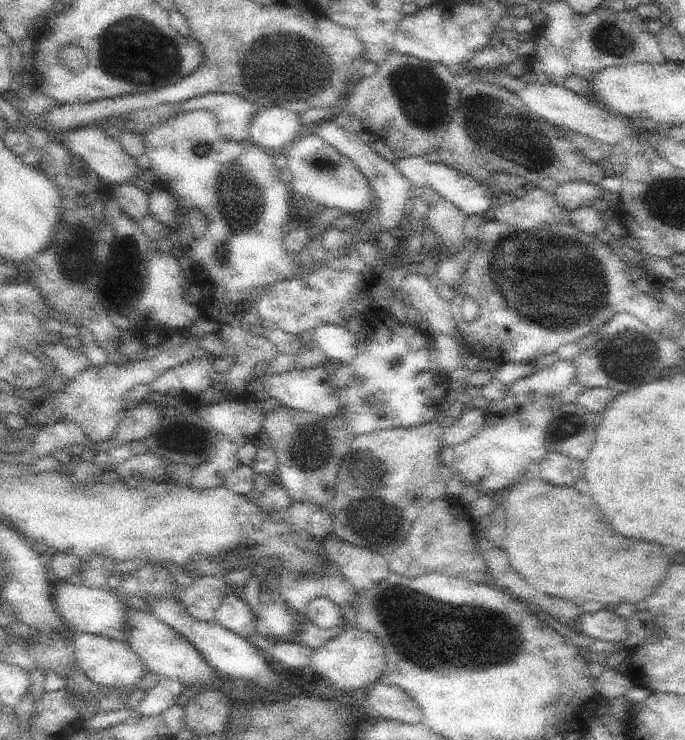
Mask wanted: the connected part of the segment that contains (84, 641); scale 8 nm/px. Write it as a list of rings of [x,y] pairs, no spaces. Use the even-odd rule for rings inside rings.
[[[82,633],[74,636],[73,642],[77,666],[84,674],[105,687],[123,688],[125,686],[133,689],[142,687],[144,675],[148,673],[146,666],[140,657],[130,648],[126,641],[119,641],[90,633]]]

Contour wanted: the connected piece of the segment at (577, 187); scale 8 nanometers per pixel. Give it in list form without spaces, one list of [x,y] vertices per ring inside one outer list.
[[[568,181],[558,185],[556,200],[570,213],[580,207],[592,207],[606,190],[586,181]]]

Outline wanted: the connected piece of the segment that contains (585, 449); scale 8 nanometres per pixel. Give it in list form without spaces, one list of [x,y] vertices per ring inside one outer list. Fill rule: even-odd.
[[[578,402],[559,405],[549,426],[549,452],[564,453],[584,461],[595,445],[601,418],[602,413],[590,412]]]

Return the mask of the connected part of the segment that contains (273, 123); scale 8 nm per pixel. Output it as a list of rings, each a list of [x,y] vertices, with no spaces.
[[[286,108],[258,109],[251,120],[249,137],[275,155],[286,149],[310,128],[300,125],[297,113]]]

